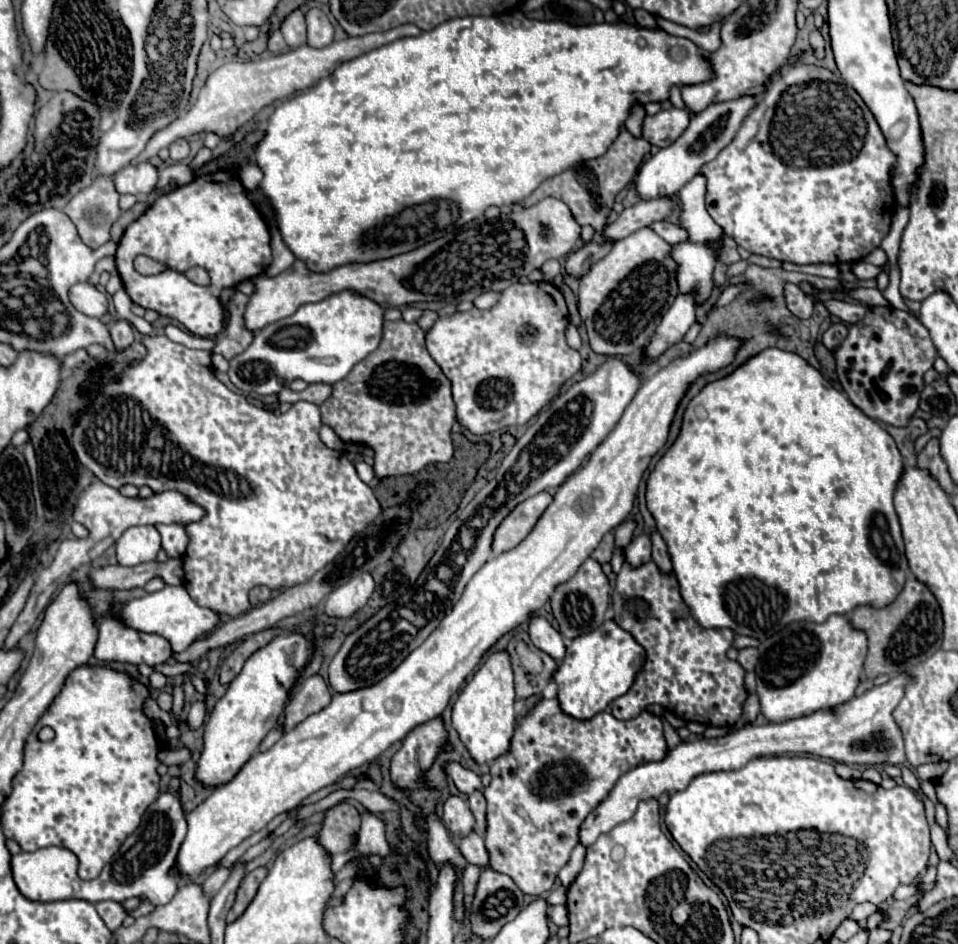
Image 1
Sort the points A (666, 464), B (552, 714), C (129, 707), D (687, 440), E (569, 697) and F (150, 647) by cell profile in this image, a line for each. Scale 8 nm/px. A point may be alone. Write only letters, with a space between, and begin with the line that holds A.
A D
B
C
E
F

